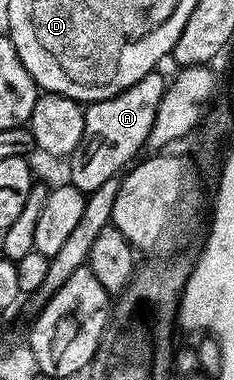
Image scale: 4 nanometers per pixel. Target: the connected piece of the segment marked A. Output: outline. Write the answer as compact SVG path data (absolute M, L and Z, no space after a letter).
M160 74L144 76L132 88L85 107L82 144L69 159L69 185L88 195L100 188L104 180L119 177L143 153L148 132L152 132L152 120L156 120L156 108L160 108L160 100L166 95L168 82Z

